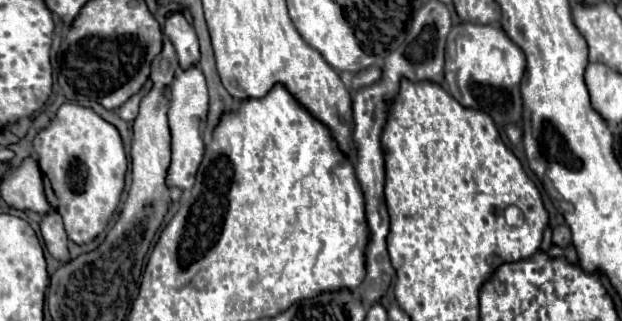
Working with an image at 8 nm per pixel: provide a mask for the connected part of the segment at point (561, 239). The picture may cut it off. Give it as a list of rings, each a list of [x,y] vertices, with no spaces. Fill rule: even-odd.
[[[563,224],[563,226],[557,226],[553,230],[553,244],[555,246],[561,246],[561,248],[567,248],[571,244],[571,230]]]

